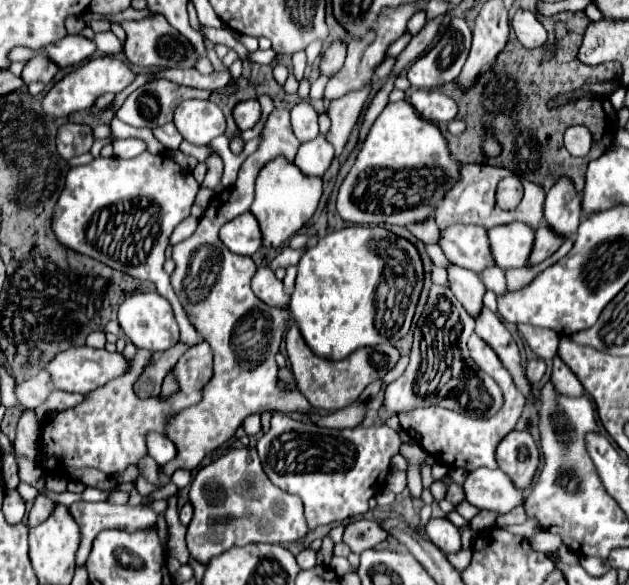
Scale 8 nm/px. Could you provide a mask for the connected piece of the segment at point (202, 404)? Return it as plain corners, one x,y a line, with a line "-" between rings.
275,109
263,127
263,141
259,149
245,159
239,169
237,183
227,191
227,201
225,191
215,195
205,215
199,219
195,233
173,247
173,261
177,267
171,275
171,285
187,319
213,349
213,377
207,381
203,399
197,405
183,409
167,421
165,433
177,447
177,457
163,467
169,475
175,469
195,469
209,451
229,441
243,419
251,413
309,413
313,409
303,395
287,393
277,387
279,367
275,363
275,355
279,353
279,345
289,325
289,311
269,309
261,299
257,299
249,285
251,273
255,273
255,263
251,257
231,253
219,241
219,229
227,221
249,211
253,201
253,183
261,167
279,155
293,159
295,153
297,139
293,135
290,111

